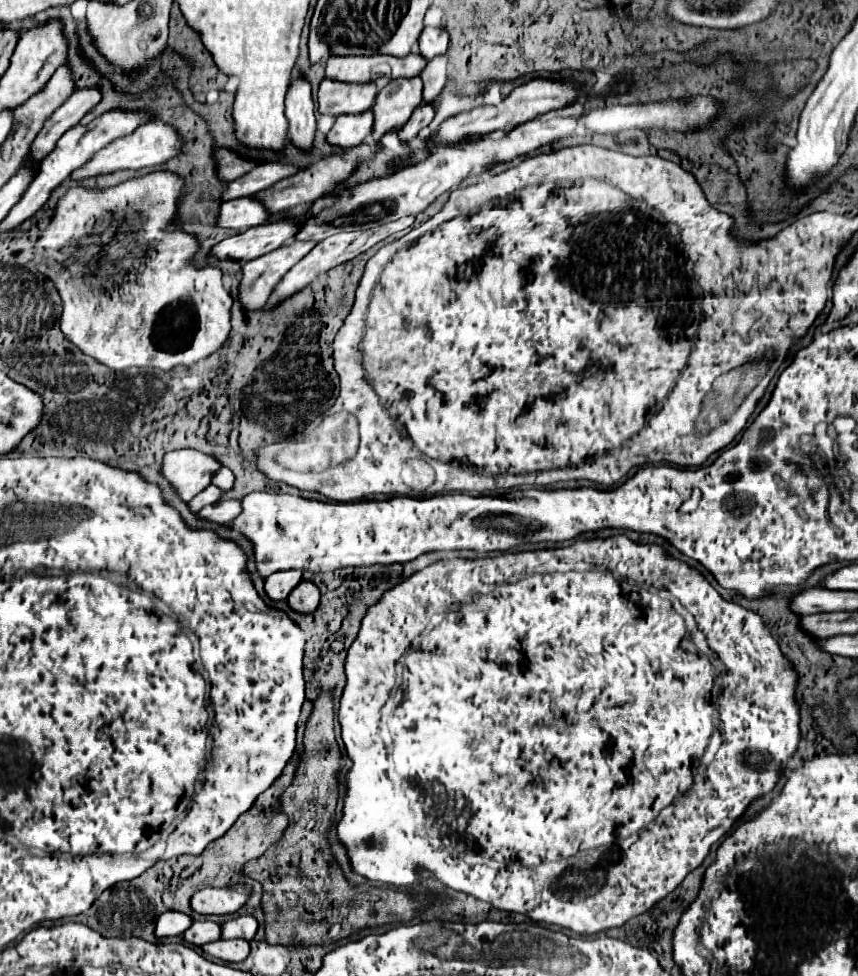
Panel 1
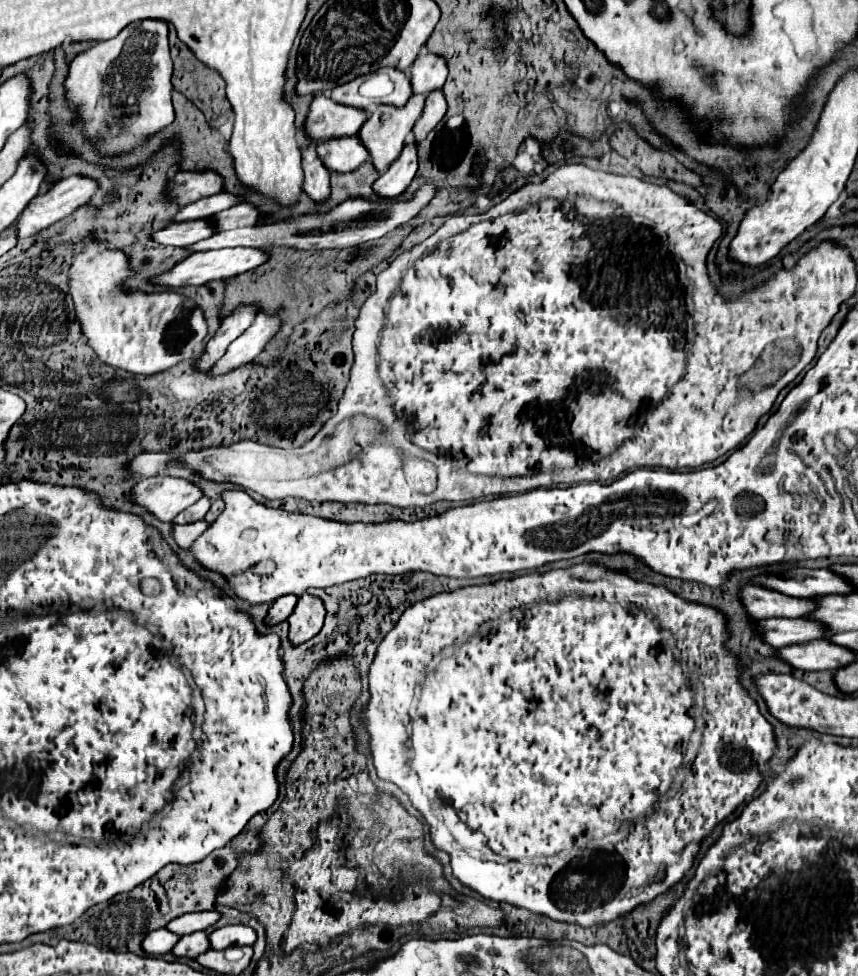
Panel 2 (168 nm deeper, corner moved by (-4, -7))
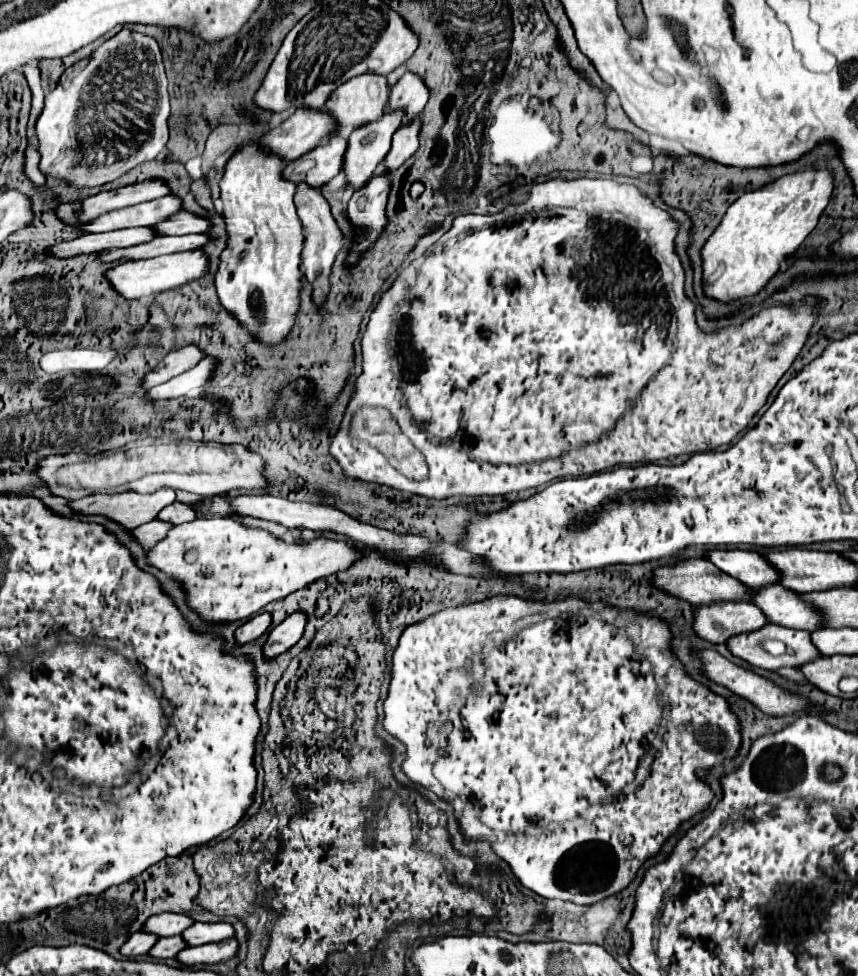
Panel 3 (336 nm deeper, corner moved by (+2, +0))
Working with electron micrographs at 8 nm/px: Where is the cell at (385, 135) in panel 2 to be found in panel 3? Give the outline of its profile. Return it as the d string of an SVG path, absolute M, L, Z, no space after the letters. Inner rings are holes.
M401 109L383 113L381 119L353 129L345 153L345 171L349 185L365 185L391 149L391 137L401 127L405 113Z

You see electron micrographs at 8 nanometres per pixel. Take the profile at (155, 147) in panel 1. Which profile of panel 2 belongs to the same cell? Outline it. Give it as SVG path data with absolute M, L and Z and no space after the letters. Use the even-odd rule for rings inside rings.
M69 176L61 182L57 182L55 186L47 188L47 190L39 190L39 194L31 200L31 204L27 204L27 208L19 214L19 218L15 220L17 226L17 240L23 238L31 238L37 236L39 232L47 230L49 226L53 226L55 222L67 218L71 212L75 212L79 206L87 204L87 200L95 194L95 188L99 188L99 184L91 178L83 178L83 176Z

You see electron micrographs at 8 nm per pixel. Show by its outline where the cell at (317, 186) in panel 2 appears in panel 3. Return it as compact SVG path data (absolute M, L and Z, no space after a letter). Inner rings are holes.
M297 183L297 193L295 193L295 203L297 203L297 213L299 213L299 219L303 221L303 233L305 233L305 245L303 245L303 251L301 251L301 267L309 279L309 283L313 285L313 297L315 297L315 303L321 305L325 301L325 295L329 291L329 269L335 261L335 255L339 253L341 249L341 231L335 223L335 219L331 217L331 211L329 211L329 203L327 199L323 197L321 189L319 187L311 187L307 183Z

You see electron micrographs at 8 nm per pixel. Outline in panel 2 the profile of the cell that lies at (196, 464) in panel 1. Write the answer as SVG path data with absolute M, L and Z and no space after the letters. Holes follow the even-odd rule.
M173 476L145 478L137 482L129 492L131 502L143 506L161 522L171 522L179 512L195 504L201 496L203 494L197 486Z

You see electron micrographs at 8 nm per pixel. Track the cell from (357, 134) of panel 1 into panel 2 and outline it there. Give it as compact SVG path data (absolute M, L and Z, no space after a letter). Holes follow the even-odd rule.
M351 136L325 140L323 144L317 144L317 156L323 160L323 164L327 164L331 172L347 174L357 170L357 166L363 164L369 154L361 140L357 136Z

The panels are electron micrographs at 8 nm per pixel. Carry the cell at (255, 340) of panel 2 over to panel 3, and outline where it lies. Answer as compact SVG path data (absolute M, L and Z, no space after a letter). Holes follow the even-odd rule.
M205 357L203 361L199 361L193 369L177 375L175 379L169 379L163 385L157 385L153 389L149 389L149 397L153 399L173 399L173 397L185 397L185 395L193 395L197 393L203 385L209 383L209 379L213 377L213 371L217 369L217 359L209 359Z

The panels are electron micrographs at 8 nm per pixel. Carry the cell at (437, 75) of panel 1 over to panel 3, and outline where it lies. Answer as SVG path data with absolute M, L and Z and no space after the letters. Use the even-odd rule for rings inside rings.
M415 117L407 125L399 127L393 135L393 145L389 155L385 157L385 171L393 173L397 167L401 167L419 147L419 129L421 129L423 117Z

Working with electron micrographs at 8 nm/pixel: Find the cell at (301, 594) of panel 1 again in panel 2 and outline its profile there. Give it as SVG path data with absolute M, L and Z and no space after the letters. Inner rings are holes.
M303 594L293 610L293 614L287 618L289 622L289 642L291 646L299 646L313 636L319 634L325 618L323 602L315 596Z

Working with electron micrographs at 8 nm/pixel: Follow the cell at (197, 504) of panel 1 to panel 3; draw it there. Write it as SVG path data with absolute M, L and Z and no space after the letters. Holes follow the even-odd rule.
M171 503L169 507L165 507L161 513L159 513L159 519L163 521L169 521L173 525L179 525L179 523L187 523L187 521L193 521L197 519L197 509L193 505L187 505L187 503Z

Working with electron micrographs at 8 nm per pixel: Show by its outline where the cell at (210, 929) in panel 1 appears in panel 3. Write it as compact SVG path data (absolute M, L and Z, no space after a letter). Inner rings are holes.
M173 935L173 937L163 937L157 941L157 945L149 951L153 957L157 959L167 959L167 957L175 957L181 949L185 949L187 943L181 935Z

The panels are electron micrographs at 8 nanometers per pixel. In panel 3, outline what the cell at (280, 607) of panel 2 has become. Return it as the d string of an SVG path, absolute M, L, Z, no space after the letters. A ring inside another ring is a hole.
M261 611L261 613L253 615L251 619L247 619L247 621L235 631L235 639L237 639L237 643L249 643L249 641L261 637L269 627L271 627L271 613Z

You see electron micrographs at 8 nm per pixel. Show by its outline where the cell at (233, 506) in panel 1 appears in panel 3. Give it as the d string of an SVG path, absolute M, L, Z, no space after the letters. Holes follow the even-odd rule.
M155 519L155 521L151 521L151 523L145 523L145 525L137 527L133 533L135 533L135 537L141 541L141 545L143 545L145 549L151 549L151 547L155 547L155 545L169 533L171 527L173 527L173 525Z

